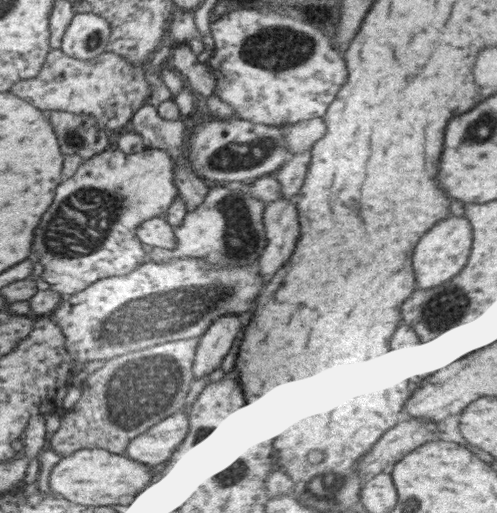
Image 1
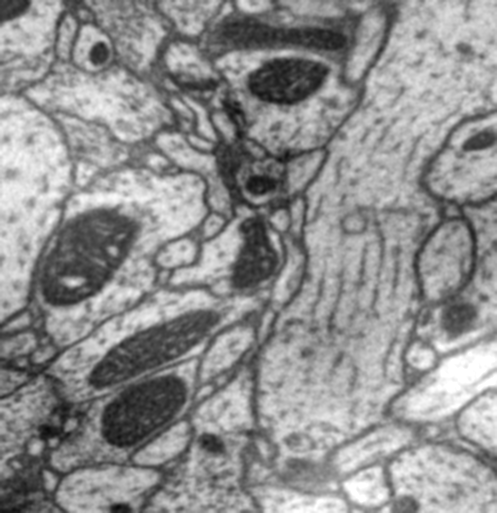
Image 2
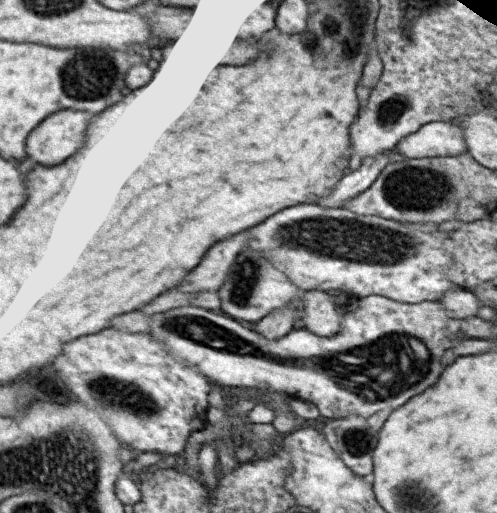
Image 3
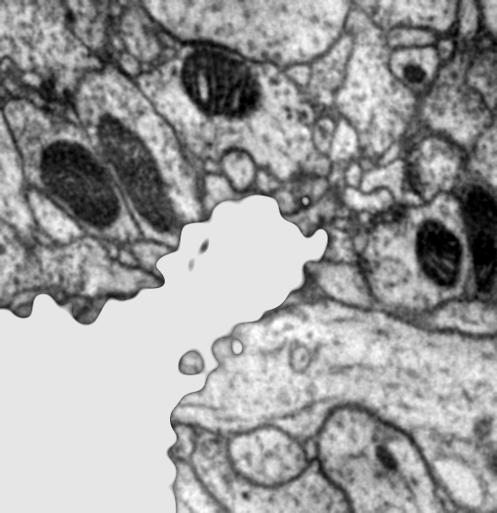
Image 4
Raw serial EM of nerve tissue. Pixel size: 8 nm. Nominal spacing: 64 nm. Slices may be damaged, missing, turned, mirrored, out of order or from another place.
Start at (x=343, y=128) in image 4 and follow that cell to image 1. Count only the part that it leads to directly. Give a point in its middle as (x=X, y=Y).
(x=146, y=120)

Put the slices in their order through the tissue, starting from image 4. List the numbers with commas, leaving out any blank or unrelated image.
4, 2, 1, 3

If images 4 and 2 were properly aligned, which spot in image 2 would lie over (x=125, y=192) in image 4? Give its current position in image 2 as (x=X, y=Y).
(x=154, y=370)

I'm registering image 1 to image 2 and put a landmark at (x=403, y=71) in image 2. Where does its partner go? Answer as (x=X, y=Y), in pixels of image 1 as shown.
(x=382, y=49)

